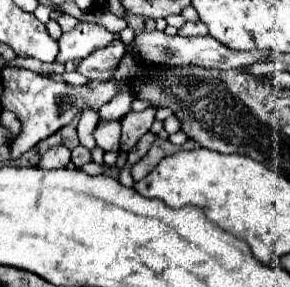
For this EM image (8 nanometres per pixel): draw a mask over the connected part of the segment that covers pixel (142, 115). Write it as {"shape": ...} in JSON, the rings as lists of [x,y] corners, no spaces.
{"shape":[[[148,107],[148,109],[140,111],[140,113],[130,111],[128,115],[122,117],[122,141],[120,141],[122,151],[130,151],[136,145],[136,141],[144,133],[150,131],[150,127],[154,123],[154,115],[156,115],[156,107],[154,109]]]}

